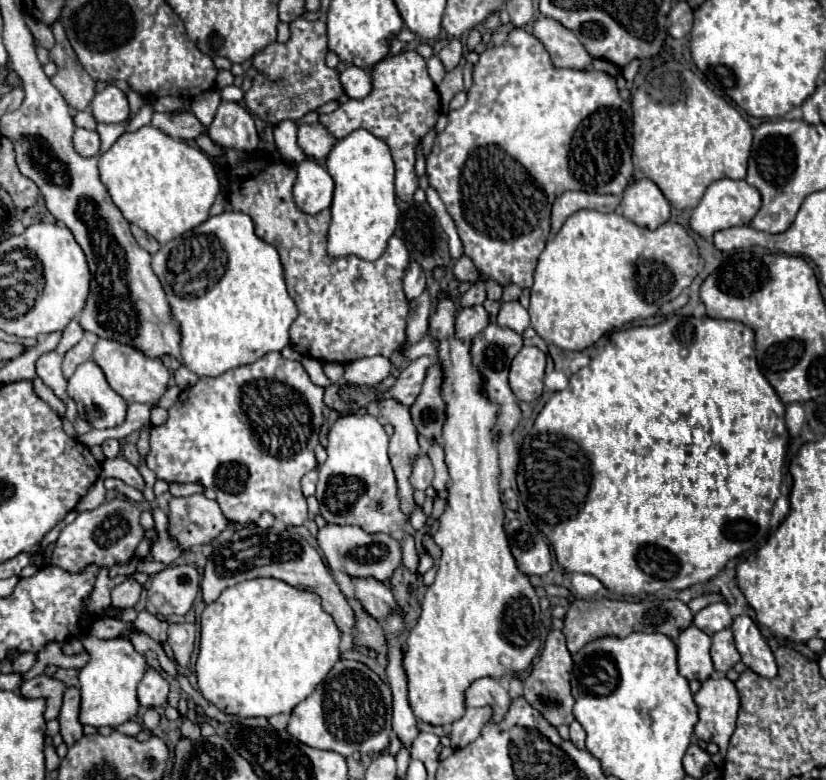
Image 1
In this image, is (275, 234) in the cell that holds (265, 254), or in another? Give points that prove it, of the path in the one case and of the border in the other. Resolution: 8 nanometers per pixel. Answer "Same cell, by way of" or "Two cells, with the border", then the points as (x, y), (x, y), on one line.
Two cells, with the border (233, 211), (248, 214), (254, 223), (256, 236), (259, 236), (270, 246), (274, 246), (278, 251), (288, 294), (296, 303), (299, 312), (290, 330)

